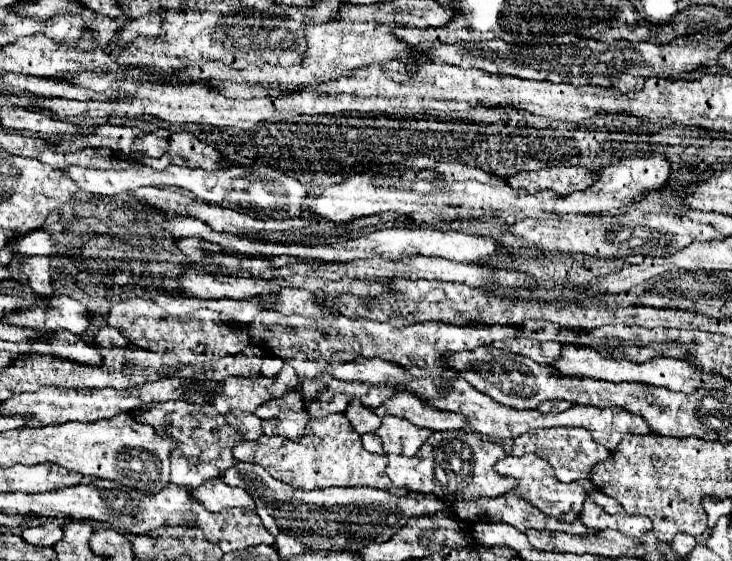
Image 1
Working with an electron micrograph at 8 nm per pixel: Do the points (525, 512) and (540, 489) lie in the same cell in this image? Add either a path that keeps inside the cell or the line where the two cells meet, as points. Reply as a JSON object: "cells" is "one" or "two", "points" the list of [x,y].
{"cells":"two","points":[[512,492],[521,497],[521,499],[526,499],[547,517],[568,522],[576,521],[579,518]]}

